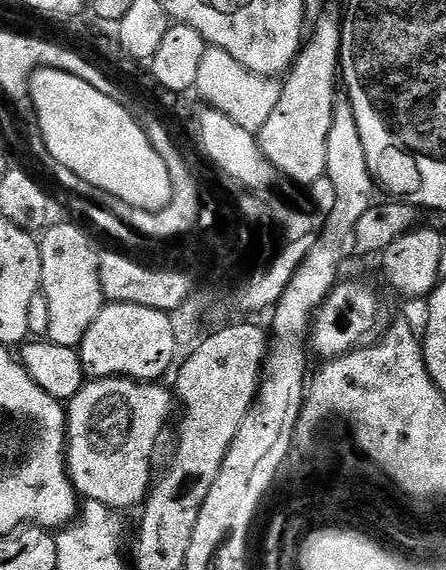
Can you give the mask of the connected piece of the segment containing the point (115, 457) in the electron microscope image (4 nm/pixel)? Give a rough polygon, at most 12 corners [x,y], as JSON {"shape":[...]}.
{"shape":[[93,379],[68,400],[78,496],[140,508],[149,443],[175,411],[153,381]]}

